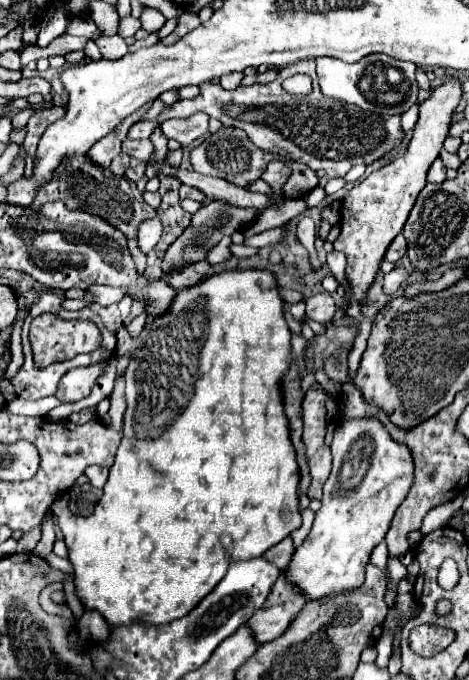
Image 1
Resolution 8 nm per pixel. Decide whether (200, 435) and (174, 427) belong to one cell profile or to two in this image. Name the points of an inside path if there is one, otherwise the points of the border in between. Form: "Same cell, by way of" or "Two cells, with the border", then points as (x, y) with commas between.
Same cell, by way of (202, 430)

